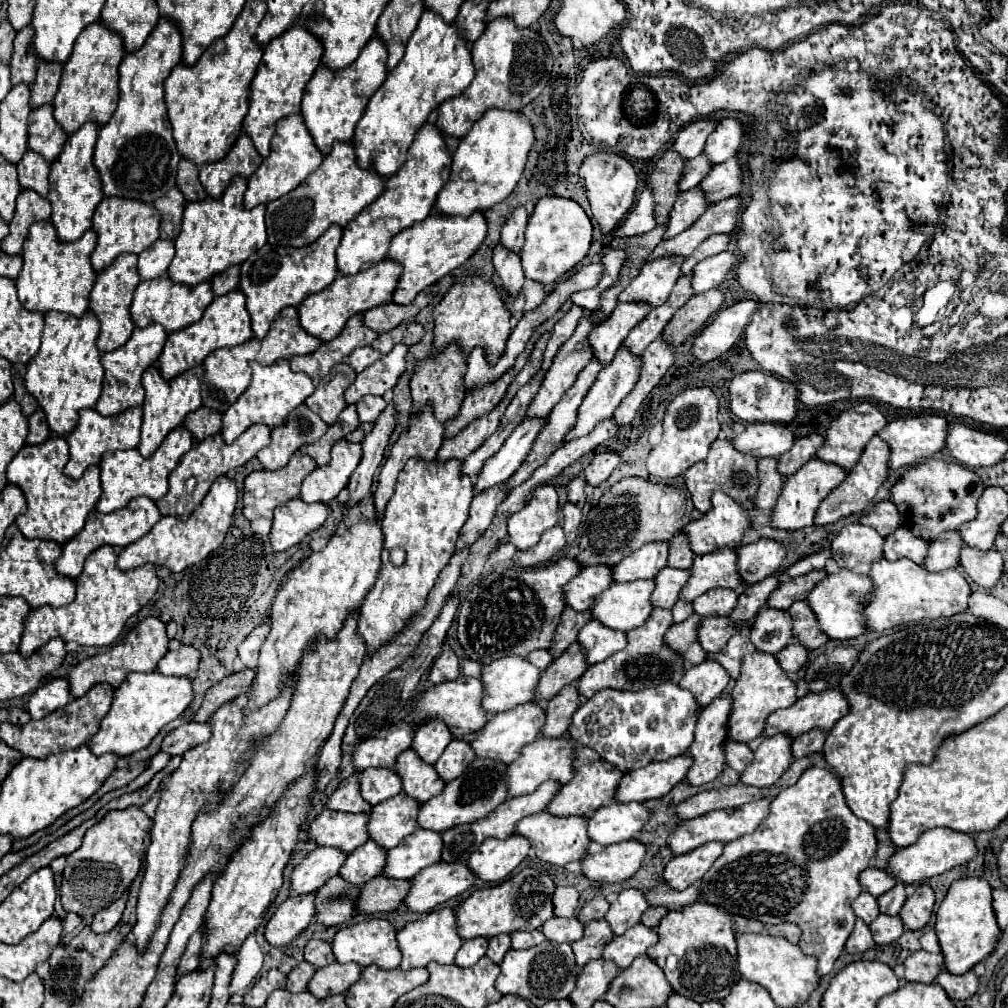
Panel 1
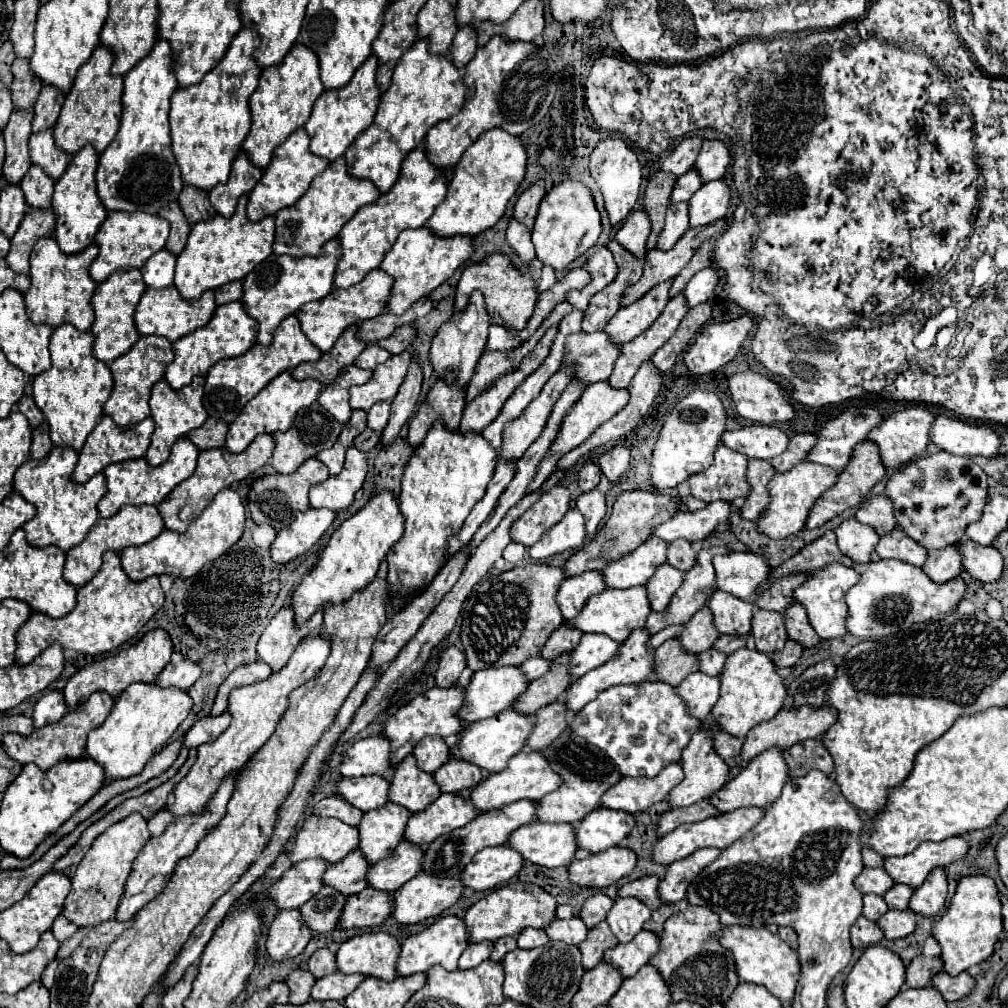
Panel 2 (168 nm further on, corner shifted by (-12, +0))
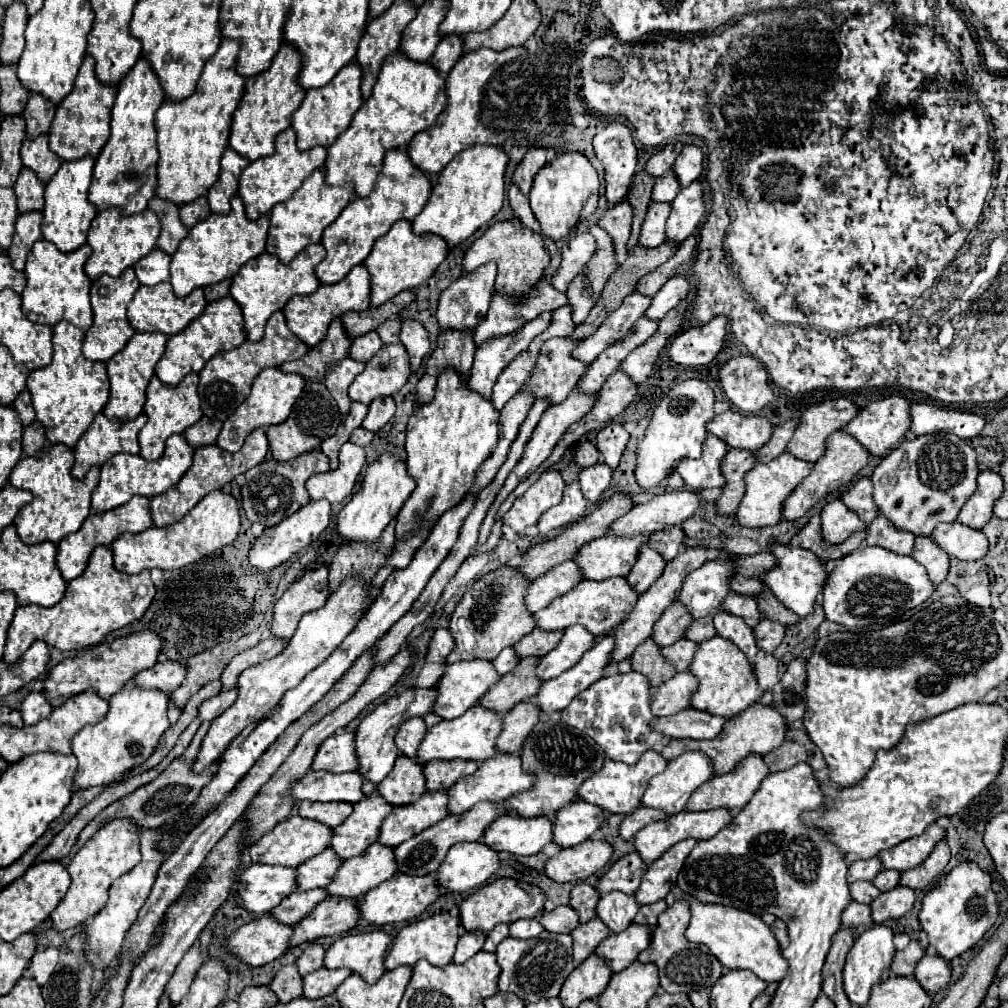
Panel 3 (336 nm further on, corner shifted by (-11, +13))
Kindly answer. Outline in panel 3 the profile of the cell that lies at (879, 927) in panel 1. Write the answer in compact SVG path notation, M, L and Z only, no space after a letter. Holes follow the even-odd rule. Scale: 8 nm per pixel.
M905 886L893 888L889 892L881 892L877 900L871 904L873 920L877 924L883 924L887 920L903 918L907 912L913 910L913 904L915 904L915 892Z

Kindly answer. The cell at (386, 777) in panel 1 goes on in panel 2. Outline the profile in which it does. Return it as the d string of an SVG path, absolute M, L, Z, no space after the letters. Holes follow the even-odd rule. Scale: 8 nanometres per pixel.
M380 775L370 777L352 777L352 779L340 779L336 783L334 795L342 797L346 803L354 805L360 811L372 811L386 803L386 791L390 789L390 783Z

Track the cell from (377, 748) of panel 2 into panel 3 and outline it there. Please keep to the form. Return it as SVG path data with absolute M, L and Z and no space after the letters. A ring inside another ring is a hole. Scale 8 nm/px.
M339 730L329 736L317 750L313 760L313 770L329 770L329 772L351 772L357 770L357 752L353 748L355 732Z

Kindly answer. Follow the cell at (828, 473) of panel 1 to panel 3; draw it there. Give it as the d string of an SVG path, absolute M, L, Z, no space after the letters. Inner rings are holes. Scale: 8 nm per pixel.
M783 452L775 460L771 460L767 464L757 464L753 470L749 470L745 476L747 490L745 490L745 496L737 510L737 520L741 522L741 526L759 528L759 526L779 524L783 520L781 508L783 508L785 498L789 498L789 492L793 492L793 488L797 488L797 484L801 484L801 480L805 480L805 476L809 476L811 470L813 470L813 464L809 464L805 460L797 460L789 452Z

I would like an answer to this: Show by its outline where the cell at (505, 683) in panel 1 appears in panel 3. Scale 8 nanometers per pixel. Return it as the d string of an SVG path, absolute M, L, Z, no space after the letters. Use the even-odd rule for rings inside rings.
M489 660L449 664L437 684L439 696L433 712L445 720L461 716L471 706L479 704L481 696L485 696L485 692L497 684L499 678L501 674Z

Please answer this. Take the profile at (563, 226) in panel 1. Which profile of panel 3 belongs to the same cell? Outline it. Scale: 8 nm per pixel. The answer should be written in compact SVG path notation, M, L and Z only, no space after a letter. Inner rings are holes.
M565 152L565 154L557 156L553 162L545 164L541 174L535 176L535 184L531 188L529 200L531 200L533 214L535 214L537 222L541 224L541 234L545 238L551 238L553 242L561 242L561 240L565 240L565 238L569 238L573 234L575 226L583 218L589 218L599 208L599 176L597 176L597 170L591 166L591 162L583 154Z

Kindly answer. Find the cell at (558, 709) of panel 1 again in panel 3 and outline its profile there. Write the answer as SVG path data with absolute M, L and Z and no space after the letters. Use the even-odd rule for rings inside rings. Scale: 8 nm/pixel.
M519 702L507 716L503 722L503 732L497 738L497 748L501 752L519 752L521 744L525 742L525 738L529 736L529 730L533 730L537 726L541 718L541 708L537 708L537 704L533 702Z

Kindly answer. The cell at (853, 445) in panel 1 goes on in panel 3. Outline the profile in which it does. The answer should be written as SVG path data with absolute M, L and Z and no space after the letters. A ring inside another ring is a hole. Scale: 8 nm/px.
M847 398L827 400L807 408L787 450L801 460L817 462L825 454L825 440L833 432L843 430L857 414L859 406Z

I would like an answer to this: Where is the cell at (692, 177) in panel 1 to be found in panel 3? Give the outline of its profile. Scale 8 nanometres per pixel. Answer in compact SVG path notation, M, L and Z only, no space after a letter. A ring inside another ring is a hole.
M665 172L655 180L655 188L653 188L653 202L671 202L677 192L681 190L681 184L677 180L675 172Z

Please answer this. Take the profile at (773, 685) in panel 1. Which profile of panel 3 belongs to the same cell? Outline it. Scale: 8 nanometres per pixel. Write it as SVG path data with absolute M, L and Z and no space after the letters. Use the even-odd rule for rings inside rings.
M715 636L699 644L699 650L695 652L689 670L699 678L699 688L691 696L691 706L709 714L723 718L739 716L741 712L745 712L745 708L757 704L763 696L763 690L757 682L753 666L749 664L749 658L731 640L725 640L721 636Z

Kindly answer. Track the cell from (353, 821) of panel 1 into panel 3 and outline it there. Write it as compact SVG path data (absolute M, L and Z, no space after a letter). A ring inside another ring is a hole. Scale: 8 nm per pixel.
M291 816L279 822L269 834L259 838L251 848L251 860L255 864L281 864L281 866L297 866L305 860L321 854L329 846L329 836L333 836L333 828L327 824L317 824L317 820L305 820L303 816Z

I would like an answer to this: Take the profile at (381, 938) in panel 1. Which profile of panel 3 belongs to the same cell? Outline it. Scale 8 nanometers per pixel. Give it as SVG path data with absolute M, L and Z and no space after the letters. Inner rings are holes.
M383 930L357 932L339 938L325 954L327 968L351 968L369 984L385 974L385 956L393 938Z

